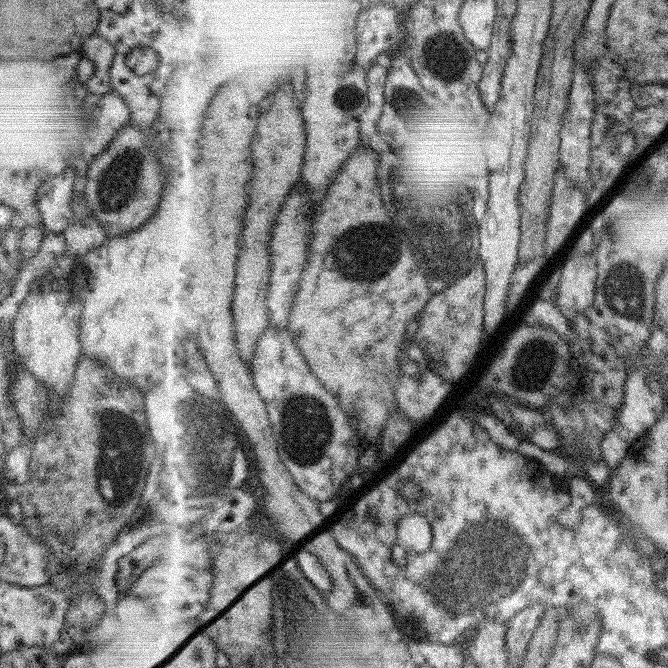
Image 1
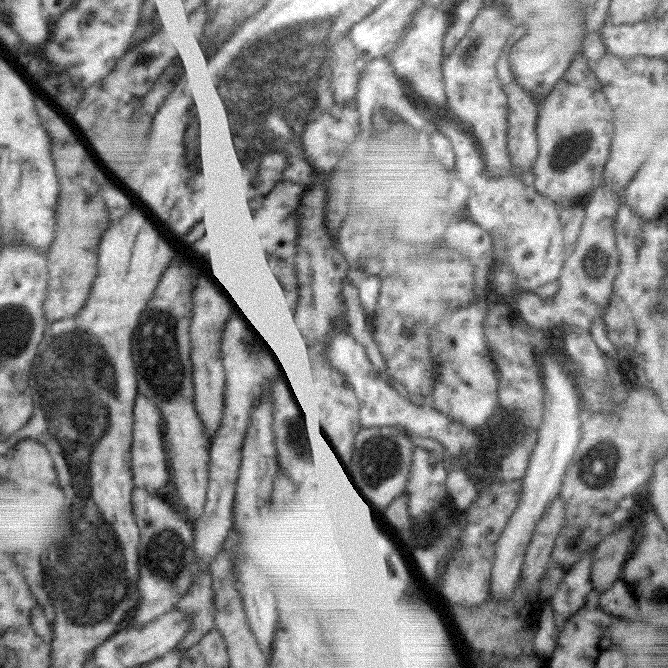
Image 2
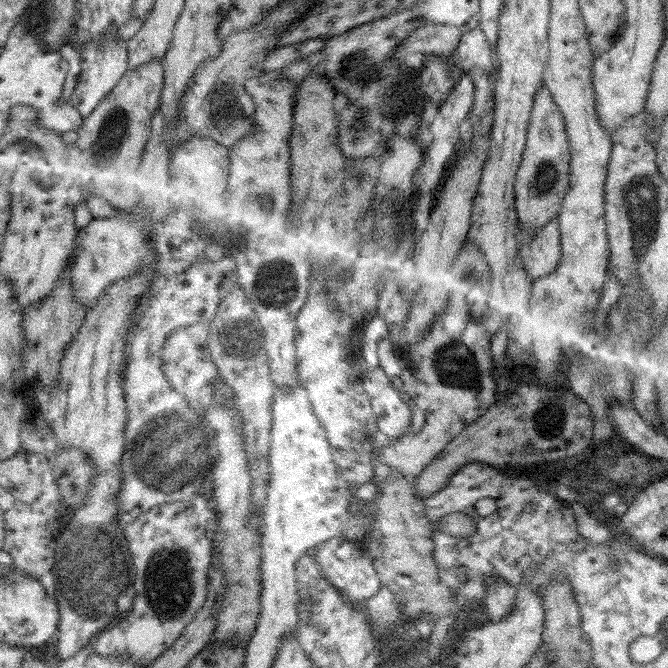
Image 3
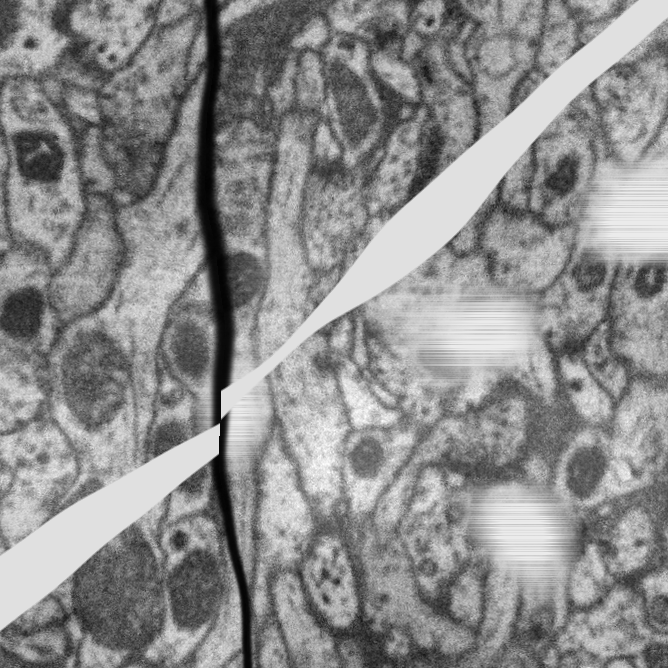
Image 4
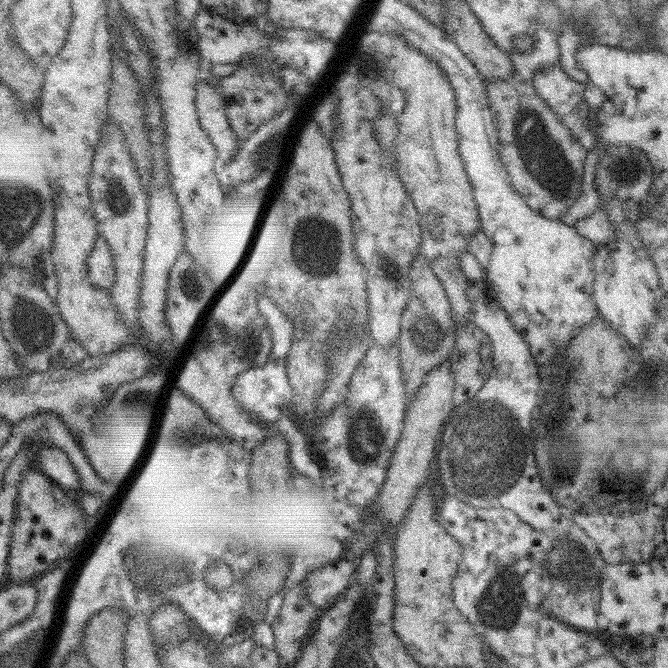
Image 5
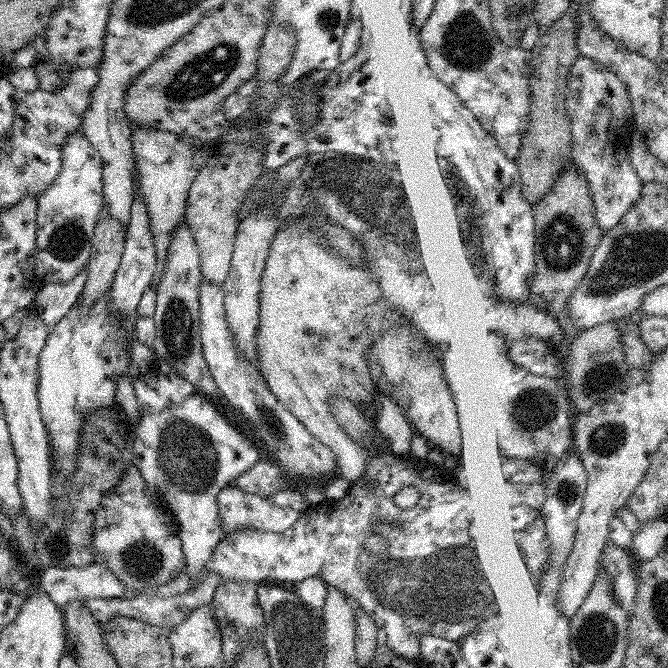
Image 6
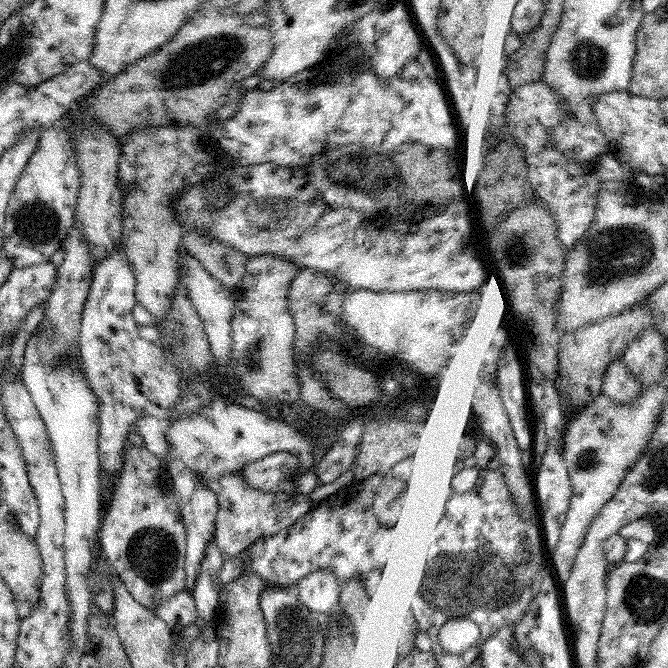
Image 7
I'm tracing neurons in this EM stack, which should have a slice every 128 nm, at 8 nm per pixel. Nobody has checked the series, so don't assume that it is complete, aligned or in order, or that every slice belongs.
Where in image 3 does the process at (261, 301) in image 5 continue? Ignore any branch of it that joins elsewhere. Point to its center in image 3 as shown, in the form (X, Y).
(377, 329)

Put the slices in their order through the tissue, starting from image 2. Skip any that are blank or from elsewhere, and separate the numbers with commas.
2, 4, 3, 5, 1, 6, 7

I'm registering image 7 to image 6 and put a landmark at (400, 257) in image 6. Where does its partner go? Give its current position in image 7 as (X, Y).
(421, 254)

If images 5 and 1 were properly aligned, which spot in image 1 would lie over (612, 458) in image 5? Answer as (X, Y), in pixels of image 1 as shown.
(69, 479)

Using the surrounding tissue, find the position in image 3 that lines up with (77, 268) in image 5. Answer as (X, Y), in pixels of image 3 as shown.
(586, 255)

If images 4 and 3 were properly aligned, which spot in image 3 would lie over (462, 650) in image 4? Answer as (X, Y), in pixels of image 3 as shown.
(491, 625)

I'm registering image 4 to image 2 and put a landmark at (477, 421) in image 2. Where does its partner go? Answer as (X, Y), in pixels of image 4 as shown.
(461, 425)

